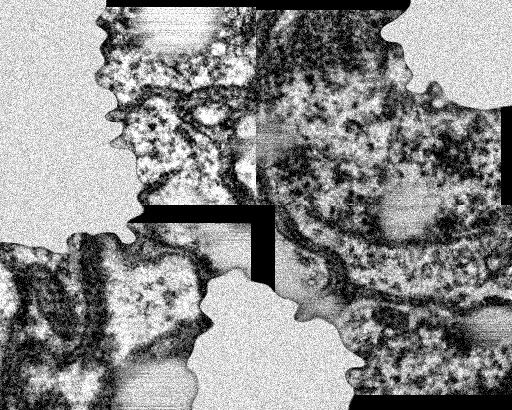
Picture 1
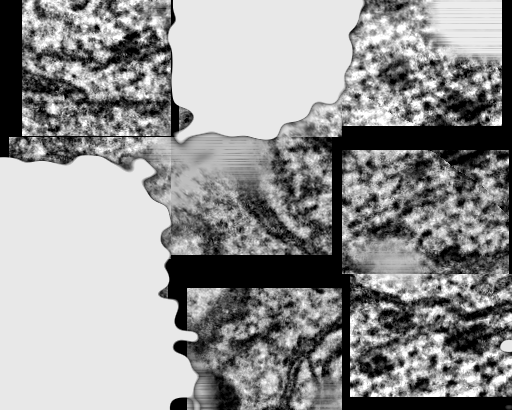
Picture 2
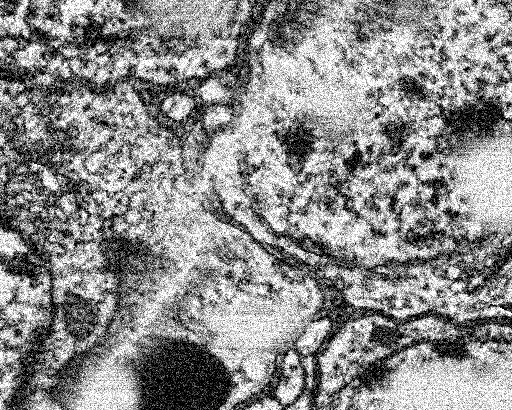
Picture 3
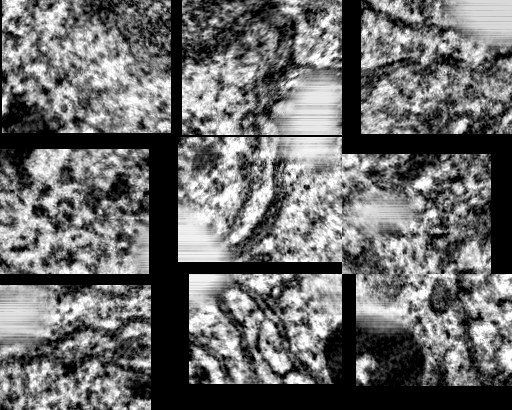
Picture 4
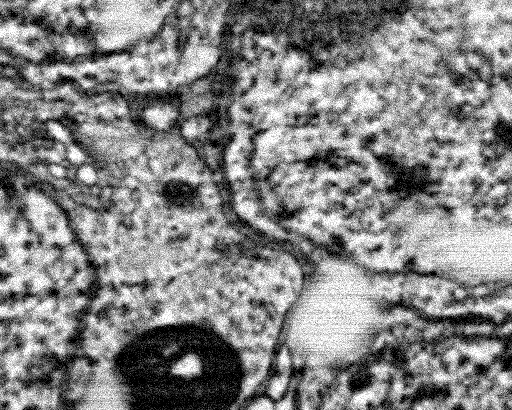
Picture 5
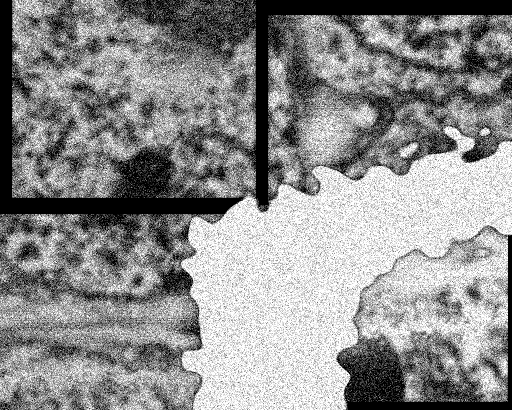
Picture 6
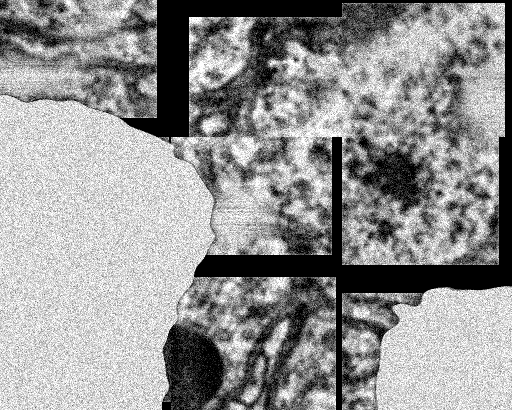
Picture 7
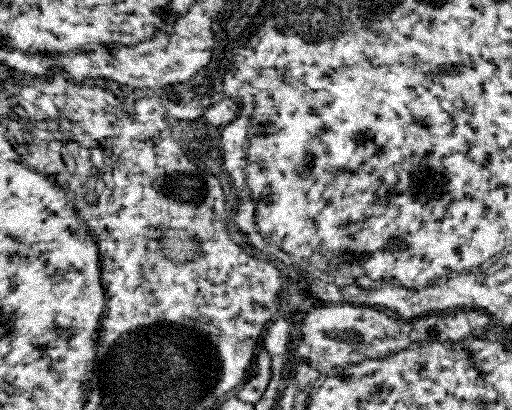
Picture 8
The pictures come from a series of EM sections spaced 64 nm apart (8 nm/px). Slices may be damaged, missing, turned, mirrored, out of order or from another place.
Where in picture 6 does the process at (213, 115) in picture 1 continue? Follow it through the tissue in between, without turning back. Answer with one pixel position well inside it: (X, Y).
(361, 114)

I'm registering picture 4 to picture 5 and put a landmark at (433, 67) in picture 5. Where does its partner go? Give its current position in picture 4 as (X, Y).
(61, 50)

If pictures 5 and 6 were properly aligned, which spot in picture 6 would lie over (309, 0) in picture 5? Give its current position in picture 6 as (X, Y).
(229, 0)

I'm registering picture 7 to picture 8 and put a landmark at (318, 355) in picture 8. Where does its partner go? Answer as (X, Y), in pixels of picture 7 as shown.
(303, 363)

